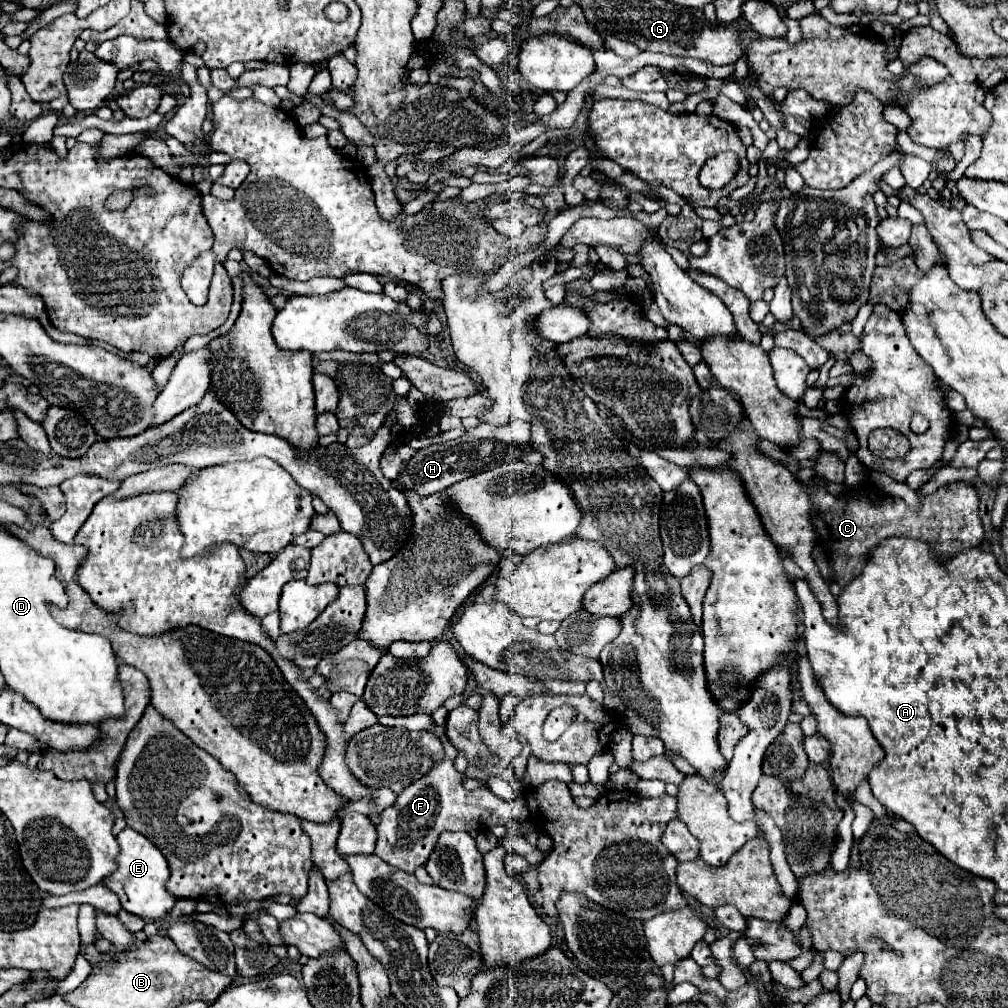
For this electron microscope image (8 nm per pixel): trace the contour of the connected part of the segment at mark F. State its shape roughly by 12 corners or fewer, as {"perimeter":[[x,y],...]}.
{"perimeter":[[450,760],[382,812],[374,854],[414,874],[444,830],[508,824],[490,788]]}

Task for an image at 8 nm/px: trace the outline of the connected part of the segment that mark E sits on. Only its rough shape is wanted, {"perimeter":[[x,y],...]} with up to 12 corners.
{"perimeter":[[128,826],[116,836],[118,868],[104,886],[128,914],[166,916],[166,858]]}

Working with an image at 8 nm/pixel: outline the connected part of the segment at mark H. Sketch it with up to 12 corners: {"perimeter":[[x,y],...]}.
{"perimeter":[[478,424],[418,450],[400,486],[430,496],[518,460],[530,424]]}

